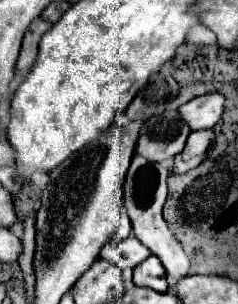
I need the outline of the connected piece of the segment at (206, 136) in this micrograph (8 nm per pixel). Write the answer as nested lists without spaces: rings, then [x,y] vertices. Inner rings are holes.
[[[201,129],[201,131],[193,131],[187,139],[187,145],[183,149],[183,153],[179,153],[175,157],[175,165],[173,165],[173,173],[187,173],[191,169],[195,169],[209,153],[209,147],[215,141],[215,133],[213,129]]]

